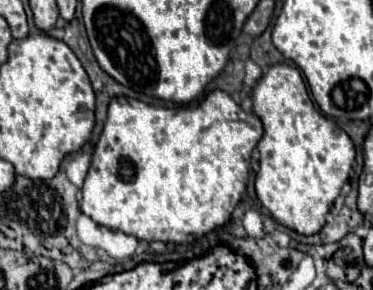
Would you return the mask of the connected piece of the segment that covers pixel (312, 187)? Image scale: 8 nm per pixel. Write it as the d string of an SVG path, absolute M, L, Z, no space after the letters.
M287 63L271 65L269 71L253 87L251 97L253 97L253 113L261 119L265 127L265 135L257 145L259 151L259 173L255 177L257 197L277 223L295 229L297 233L313 235L325 225L325 215L329 213L333 201L337 199L343 183L349 179L349 171L355 161L353 141L333 119L323 117L315 109L299 69Z

